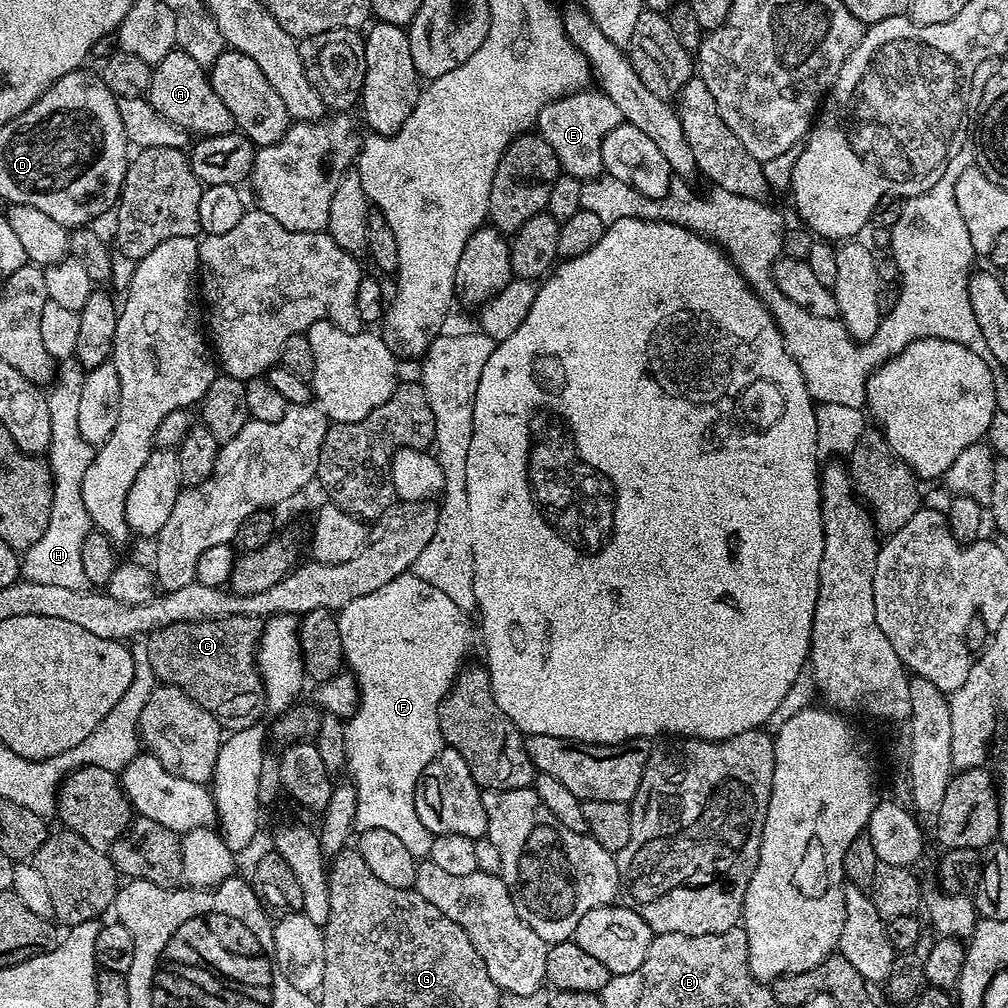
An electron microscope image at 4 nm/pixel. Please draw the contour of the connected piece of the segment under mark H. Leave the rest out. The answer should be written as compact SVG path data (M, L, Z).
M61 442L49 448L48 465L53 479L50 521L42 538L34 546L23 551L21 557L23 579L38 584L59 585L71 590L84 590L89 587L82 565L82 545L94 525L82 498L82 480L94 456L95 449L88 443L78 446L71 442Z

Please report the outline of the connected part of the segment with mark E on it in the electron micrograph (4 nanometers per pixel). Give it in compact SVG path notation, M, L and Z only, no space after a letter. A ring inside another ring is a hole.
M581 90L569 92L561 100L546 105L536 119L535 127L538 135L550 146L550 150L554 150L561 173L583 182L604 172L602 142L606 134L610 134L610 130L623 123L625 119L622 110L618 110L618 106L606 93L599 90Z

